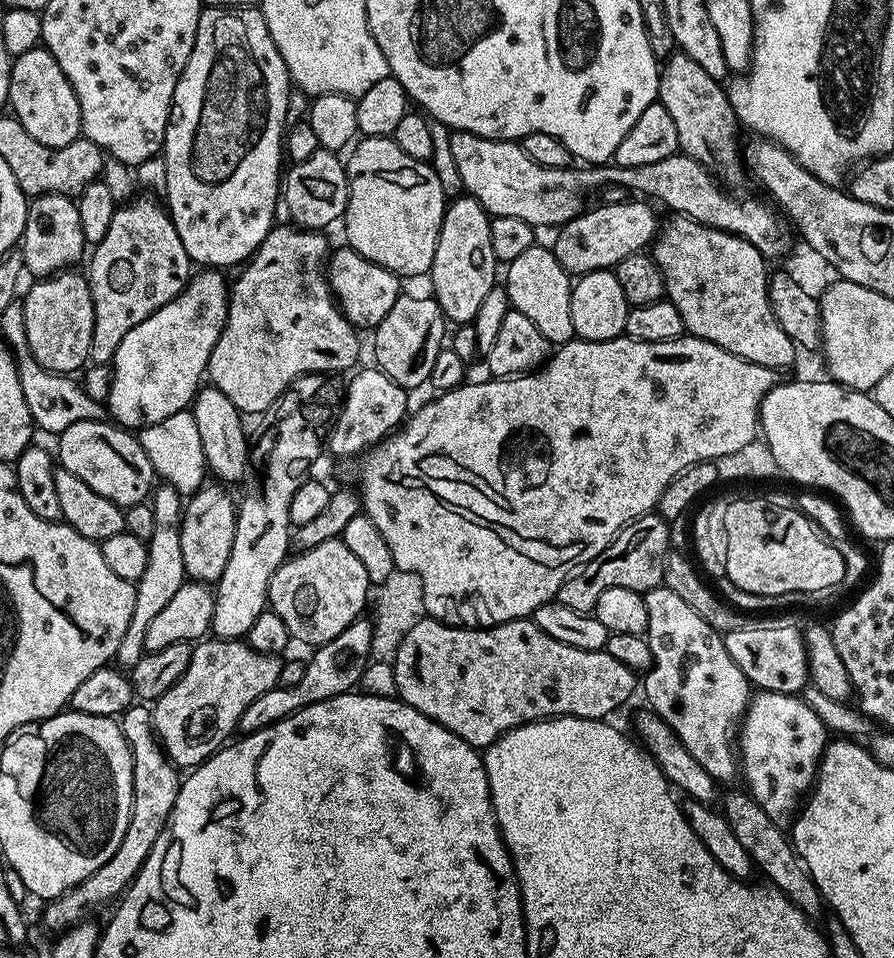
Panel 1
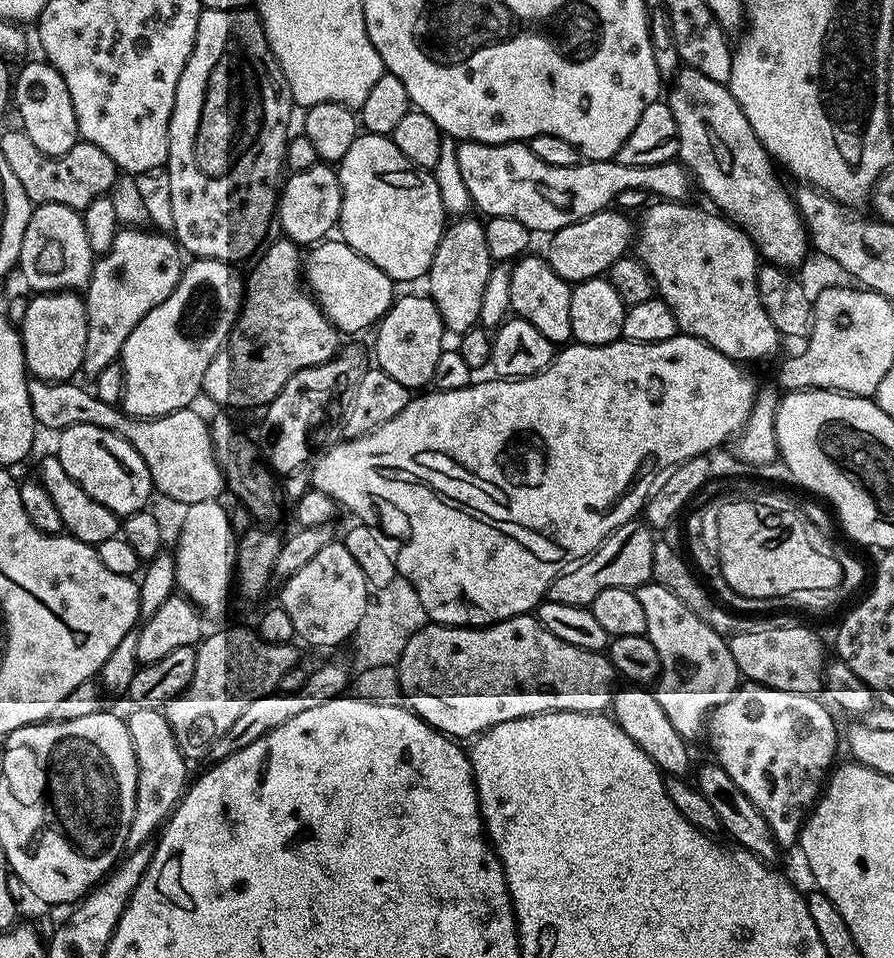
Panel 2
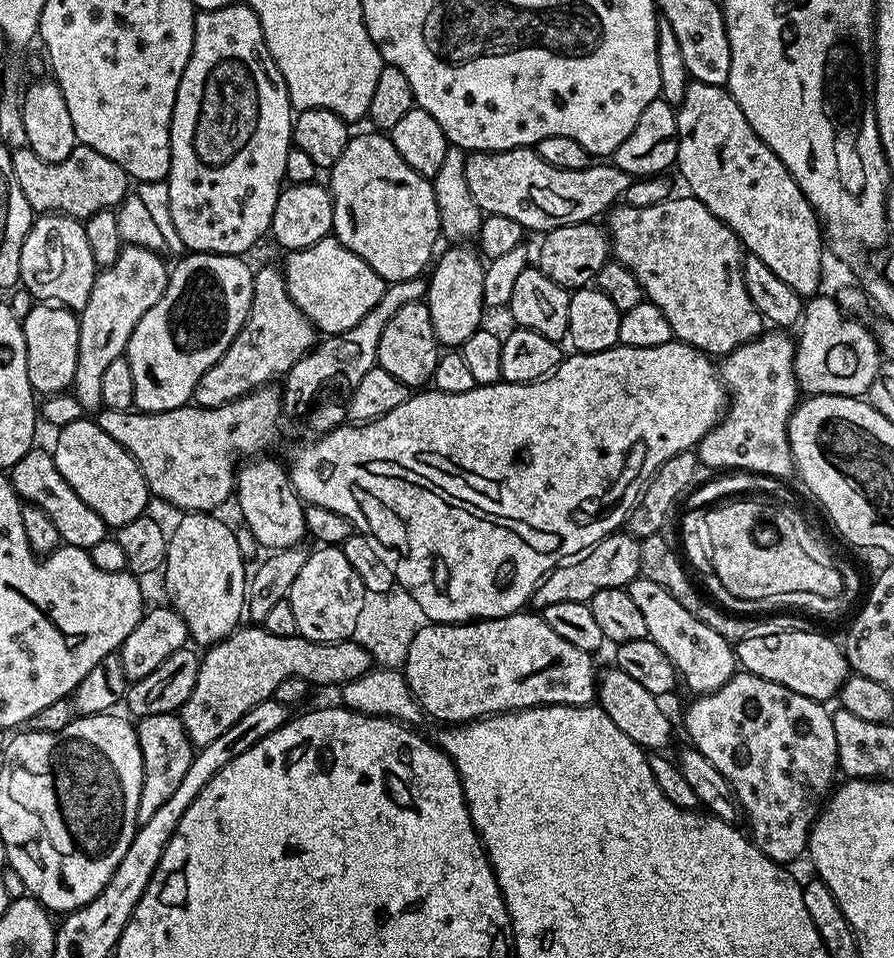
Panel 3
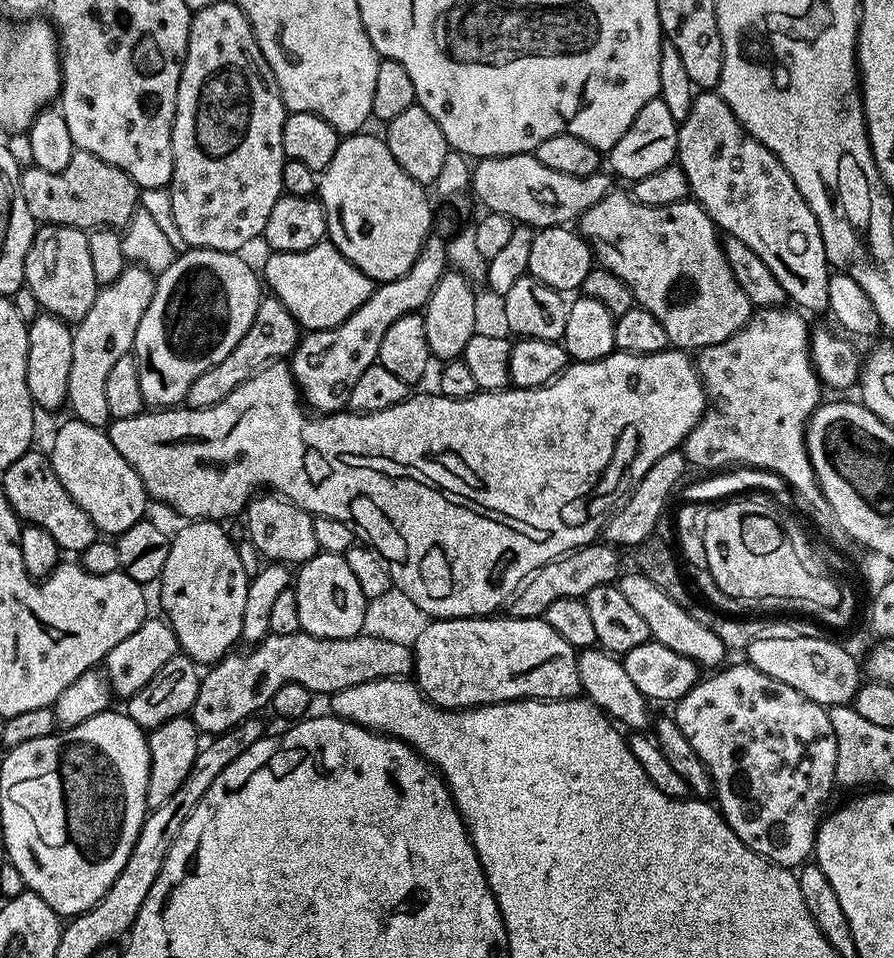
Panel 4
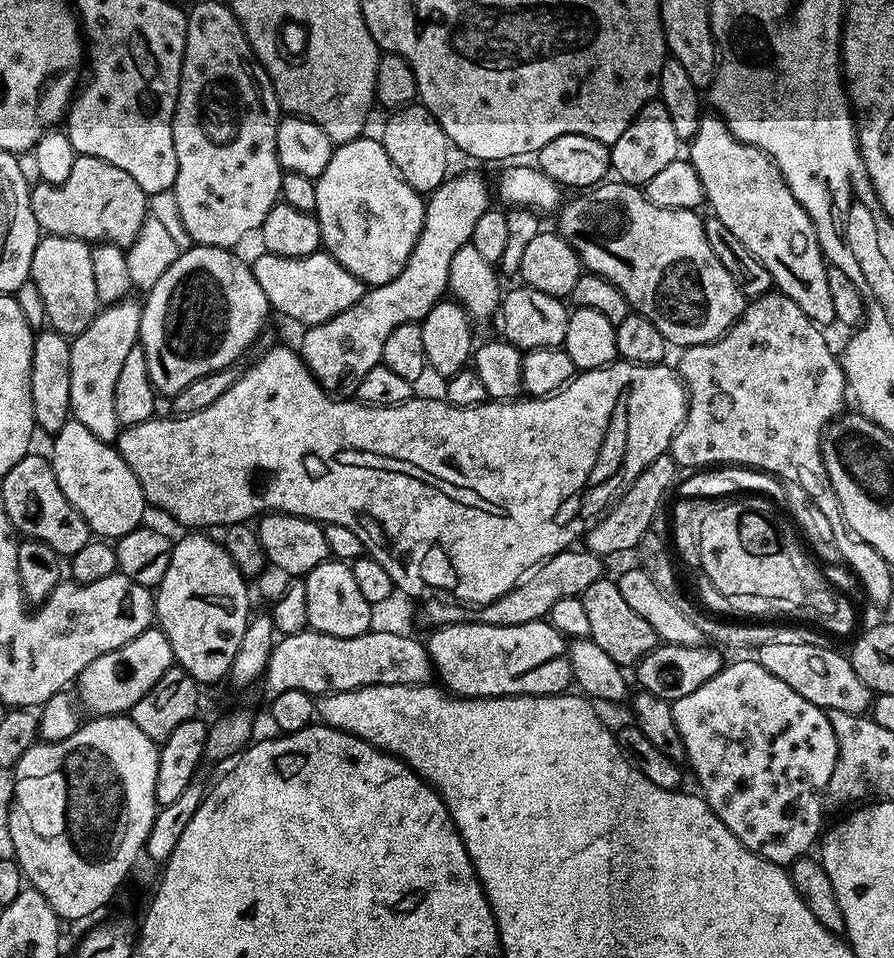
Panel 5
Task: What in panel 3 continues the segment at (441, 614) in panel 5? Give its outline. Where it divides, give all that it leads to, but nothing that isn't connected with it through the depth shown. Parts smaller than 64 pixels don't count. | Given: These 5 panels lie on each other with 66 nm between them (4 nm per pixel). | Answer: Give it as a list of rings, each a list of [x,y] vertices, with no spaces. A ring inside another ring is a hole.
[[[617,530],[604,540],[599,540],[579,558],[573,558],[559,564],[549,576],[541,580],[532,595],[531,607],[542,610],[546,606],[555,606],[558,602],[589,603],[598,590],[611,588],[627,589],[631,580],[641,575],[640,540],[624,530]],[[536,607],[536,608],[535,608]]]

